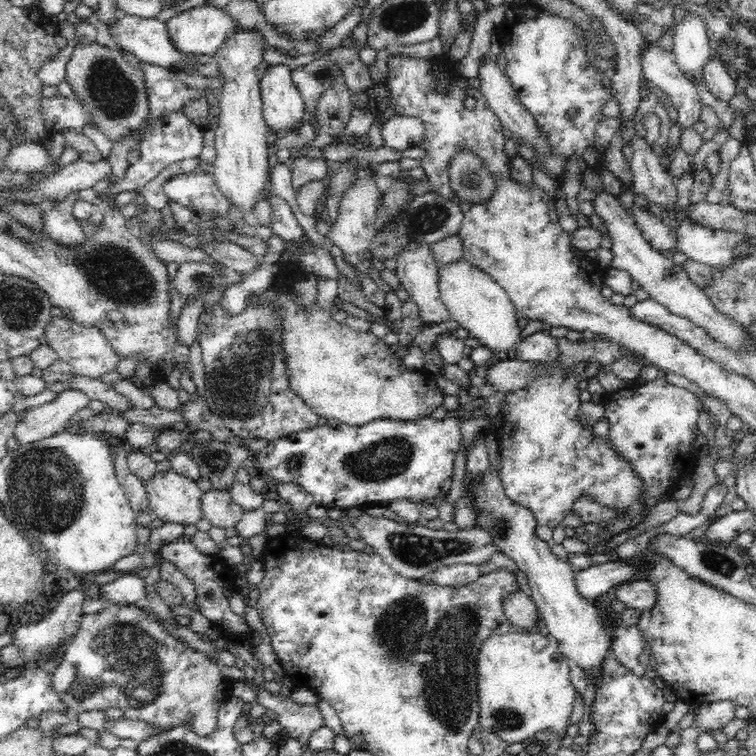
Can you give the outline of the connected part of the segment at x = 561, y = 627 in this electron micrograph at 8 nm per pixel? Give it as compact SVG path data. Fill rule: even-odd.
M496 470L486 474L478 474L471 478L465 474L464 492L472 497L472 505L476 505L476 525L492 531L492 541L498 550L510 556L520 570L526 573L528 583L532 587L530 598L537 604L541 618L545 620L545 633L553 636L559 644L560 652L583 668L587 678L596 684L600 678L600 662L610 656L612 636L601 622L599 610L591 601L586 601L576 592L575 571L570 563L563 562L550 552L550 542L538 540L534 534L537 520L535 514L514 502L505 494L501 478Z

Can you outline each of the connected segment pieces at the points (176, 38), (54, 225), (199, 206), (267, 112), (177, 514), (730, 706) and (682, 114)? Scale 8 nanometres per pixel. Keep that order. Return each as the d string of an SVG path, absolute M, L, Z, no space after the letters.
M212 4L187 9L165 23L168 40L178 53L216 54L234 27L240 26L223 8Z
M78 191L70 193L58 206L44 209L42 214L44 232L54 242L63 243L64 246L76 246L86 238L85 232L72 214L72 206L77 198Z
M201 169L174 175L163 184L163 191L168 200L195 212L208 210L225 217L230 210L229 200L219 191L213 175Z
M270 65L260 83L261 108L272 132L298 128L304 123L305 102L286 65Z
M169 468L165 472L156 472L144 482L144 488L153 517L159 517L164 523L190 526L204 518L200 507L204 492L195 480Z
M720 700L707 705L697 706L693 725L702 730L722 730L723 726L735 720L734 711L737 704L731 700Z
M647 42L639 54L644 79L652 81L667 94L667 98L678 113L677 124L685 129L700 120L702 103L694 86L677 63L670 59L670 52L658 44Z

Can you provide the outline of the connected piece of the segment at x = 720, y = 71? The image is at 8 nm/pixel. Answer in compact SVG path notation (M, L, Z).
M710 56L710 60L704 64L704 82L714 98L722 102L730 102L732 96L736 94L736 82L724 64L725 62L720 60L719 56Z

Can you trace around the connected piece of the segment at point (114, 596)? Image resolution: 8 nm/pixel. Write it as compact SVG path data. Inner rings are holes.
M134 572L120 573L113 582L102 586L102 599L105 604L132 605L143 603L146 596L144 578Z

